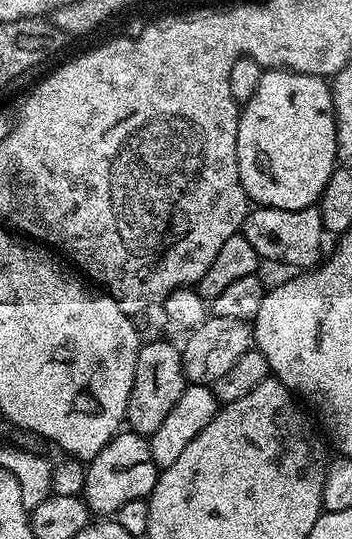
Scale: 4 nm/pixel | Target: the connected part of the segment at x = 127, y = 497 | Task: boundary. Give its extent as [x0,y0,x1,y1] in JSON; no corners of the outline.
[81,430,161,518]

